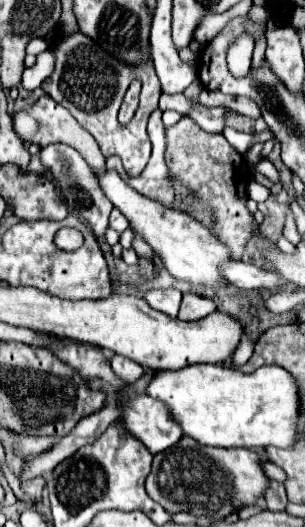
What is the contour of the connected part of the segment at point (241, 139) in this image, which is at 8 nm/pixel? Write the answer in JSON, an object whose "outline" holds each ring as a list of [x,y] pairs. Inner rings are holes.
{"outline":[[[224,128],[224,132],[222,132],[228,140],[230,140],[230,144],[240,152],[240,154],[244,154],[246,152],[246,148],[250,148],[252,146],[252,140],[254,140],[254,134],[242,134],[242,132],[234,132],[232,128]]]}

